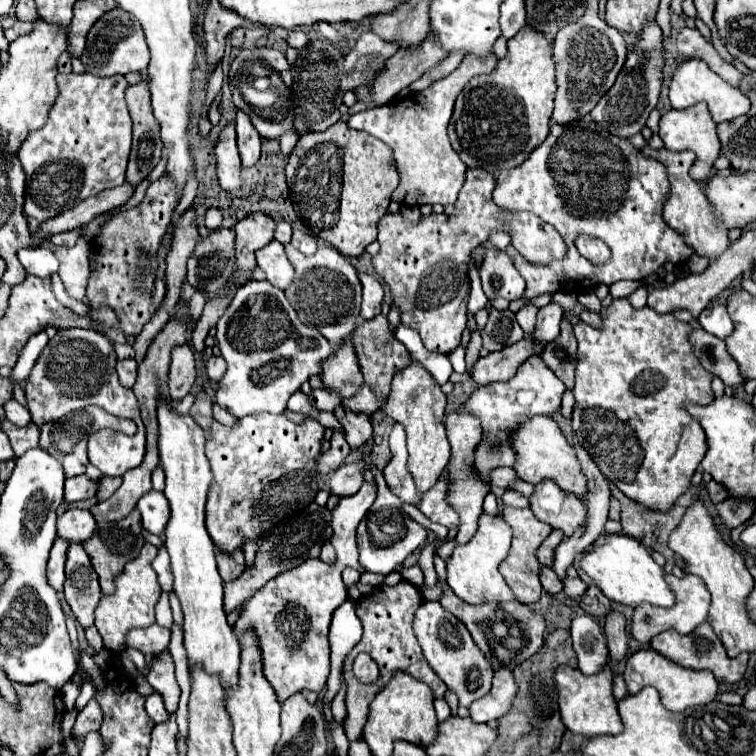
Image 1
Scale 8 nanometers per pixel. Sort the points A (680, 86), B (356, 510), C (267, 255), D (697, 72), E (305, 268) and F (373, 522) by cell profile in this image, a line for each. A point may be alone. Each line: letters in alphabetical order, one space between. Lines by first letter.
A D
B
C
E
F

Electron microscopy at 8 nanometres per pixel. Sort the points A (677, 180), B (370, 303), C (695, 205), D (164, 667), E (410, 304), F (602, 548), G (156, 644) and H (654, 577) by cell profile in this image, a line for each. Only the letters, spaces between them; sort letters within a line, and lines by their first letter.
A C
B
D
E
F H
G

